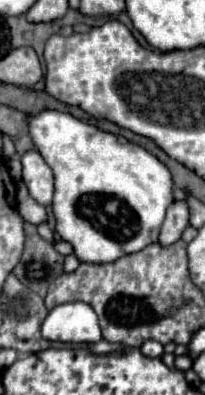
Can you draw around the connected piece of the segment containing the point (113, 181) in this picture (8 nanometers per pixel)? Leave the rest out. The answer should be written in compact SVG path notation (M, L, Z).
M44 109L36 115L26 115L28 135L54 171L56 187L52 211L56 217L58 235L74 245L74 255L84 263L112 263L124 255L136 253L150 243L158 241L160 227L172 197L172 175L166 167L136 143L118 143L112 133L106 133L90 123L84 123L70 113Z

